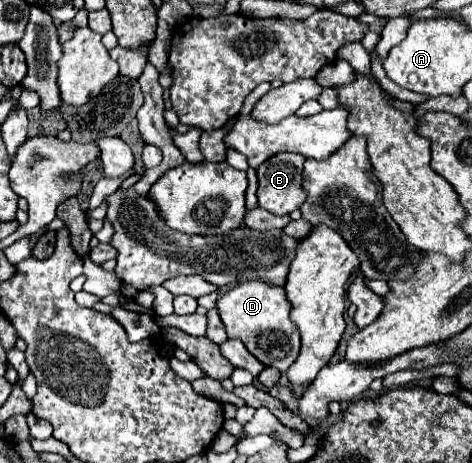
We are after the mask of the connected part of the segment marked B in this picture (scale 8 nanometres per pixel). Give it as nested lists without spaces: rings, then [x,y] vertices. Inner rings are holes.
[[[282,152],[258,166],[258,204],[262,208],[284,216],[304,204],[304,160],[306,158],[300,154]]]

